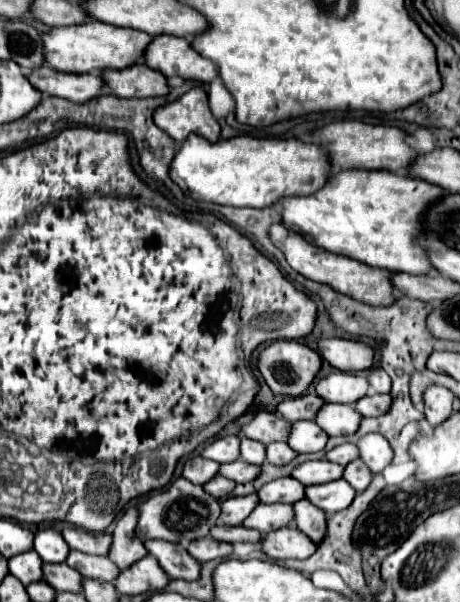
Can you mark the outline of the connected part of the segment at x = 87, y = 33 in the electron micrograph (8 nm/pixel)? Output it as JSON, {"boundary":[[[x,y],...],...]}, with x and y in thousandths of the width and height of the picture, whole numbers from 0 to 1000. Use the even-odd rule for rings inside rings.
{"boundary":[[[196,33],[174,43],[113,47],[100,60],[91,60],[91,70],[100,86],[100,103],[109,110],[148,123],[183,123],[183,120],[217,120],[217,116],[265,116],[265,113],[283,113],[283,106],[300,106],[304,100],[313,100],[330,60],[287,47],[261,47],[213,33]]]}

